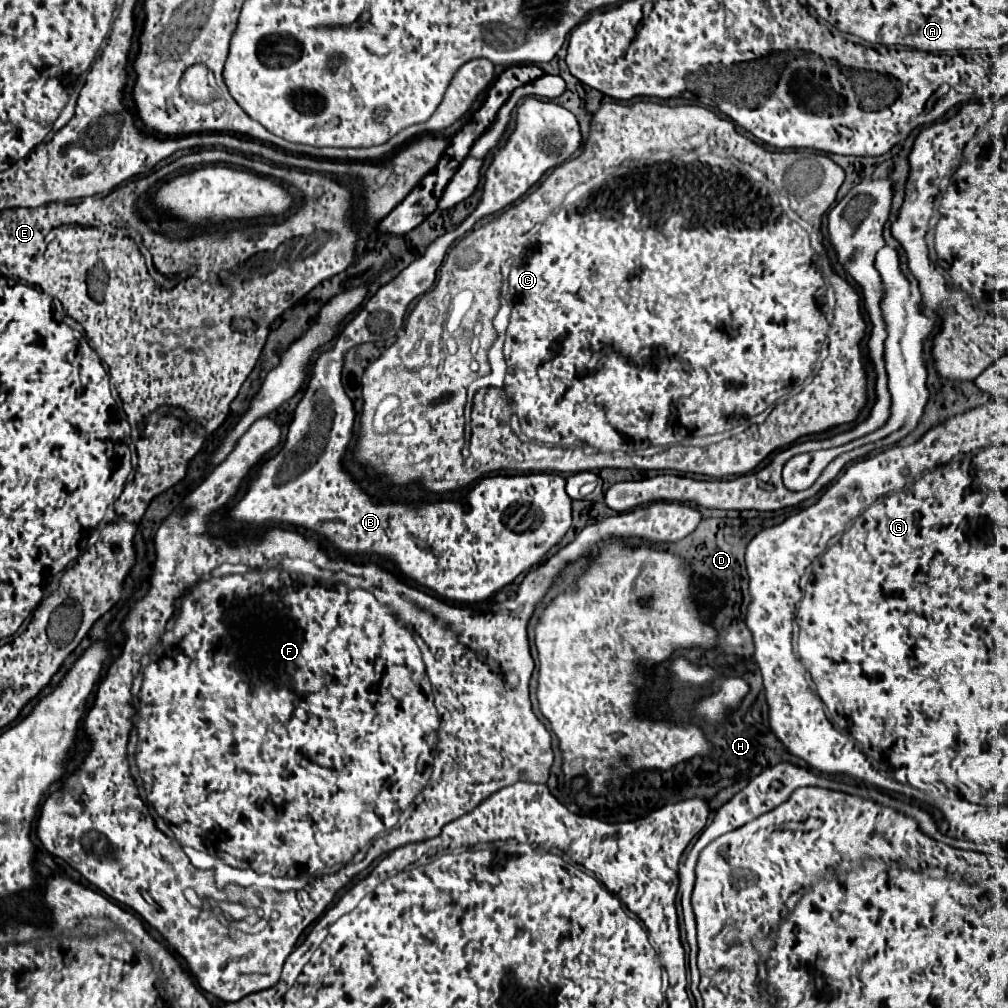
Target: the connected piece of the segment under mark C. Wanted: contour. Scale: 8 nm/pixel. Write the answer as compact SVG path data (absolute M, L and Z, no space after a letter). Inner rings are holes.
M617 101L605 103L591 119L589 139L579 157L567 159L565 163L555 167L547 175L547 179L543 183L539 183L539 187L533 193L524 196L519 203L513 203L491 222L469 231L463 239L459 239L449 249L445 261L439 267L439 281L435 283L433 291L427 291L417 301L417 307L409 313L405 329L403 329L405 333L401 333L401 337L389 349L385 349L383 355L379 359L375 359L363 373L365 405L363 405L363 415L361 415L361 439L357 443L355 459L365 463L367 467L371 467L375 471L375 475L385 477L387 485L405 485L411 481L419 481L425 489L435 491L435 493L457 490L459 487L457 481L459 481L459 475L463 469L461 443L463 443L463 425L465 425L463 411L465 411L465 403L467 403L467 387L477 377L491 373L487 354L491 343L497 337L495 329L491 329L491 327L493 327L493 319L503 303L511 305L511 323L507 327L507 339L503 345L507 371L509 371L507 373L507 393L505 393L505 389L490 387L479 390L474 396L473 415L471 415L470 422L469 457L465 459L465 467L469 467L469 471L475 471L475 475L477 475L475 479L483 477L491 471L501 471L501 469L521 473L537 473L537 471L581 473L581 471L593 471L593 469L603 469L603 467L675 469L681 473L697 473L697 475L709 475L709 477L719 479L725 475L743 475L743 473L753 471L771 451L787 447L789 443L797 441L803 435L821 433L821 431L827 431L829 427L851 423L865 405L865 387L867 387L867 379L865 379L863 363L861 363L861 349L859 349L859 341L863 339L863 329L865 329L865 321L861 319L861 311L859 311L859 295L844 278L831 275L830 282L835 289L837 305L833 309L831 345L829 345L828 355L829 341L823 345L827 329L829 329L827 317L823 313L827 287L825 287L825 279L823 279L821 271L813 267L813 257L817 253L820 256L824 255L822 252L826 252L821 233L821 217L835 201L843 179L845 179L843 169L829 155L817 155L815 151L811 153L811 150L804 149L769 151L769 149L757 145L755 141L739 135L732 121L717 117L711 109L707 109L703 105L685 105L685 103L669 103L669 101L659 101L659 103L657 101L637 101L633 105L621 105ZM675 209L695 209L695 223L691 219L687 219L681 211L675 211ZM423 367L431 369L431 375L425 375L425 377L431 377L431 383L429 383L431 393L417 391L417 383L421 377L419 371L423 371ZM789 387L791 387L789 394L782 400L795 392L801 391L801 393L797 393L795 397L789 397L783 403L777 403L775 409L769 407L775 399L785 395ZM765 407L768 408L760 415L749 419L751 423L759 425L745 429L741 435L723 439L723 441L707 445L707 447L692 447L693 431L699 435L721 433L721 431L727 431L729 427L733 427L735 419L747 419ZM513 413L517 413L517 417L519 417L524 438L519 439L515 435L515 431L509 427L509 419Z

